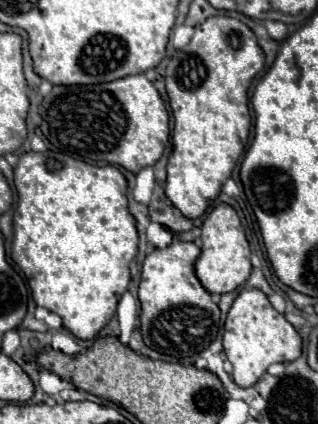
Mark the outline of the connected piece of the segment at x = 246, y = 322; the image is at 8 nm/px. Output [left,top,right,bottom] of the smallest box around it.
[224,288,302,388]

